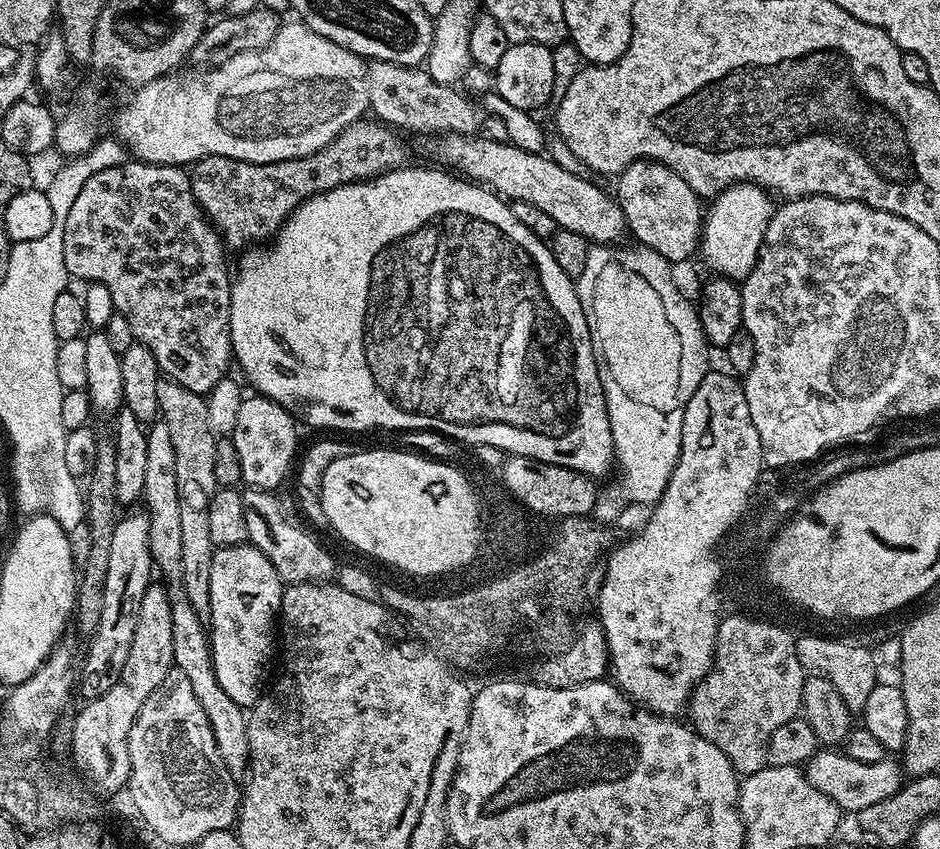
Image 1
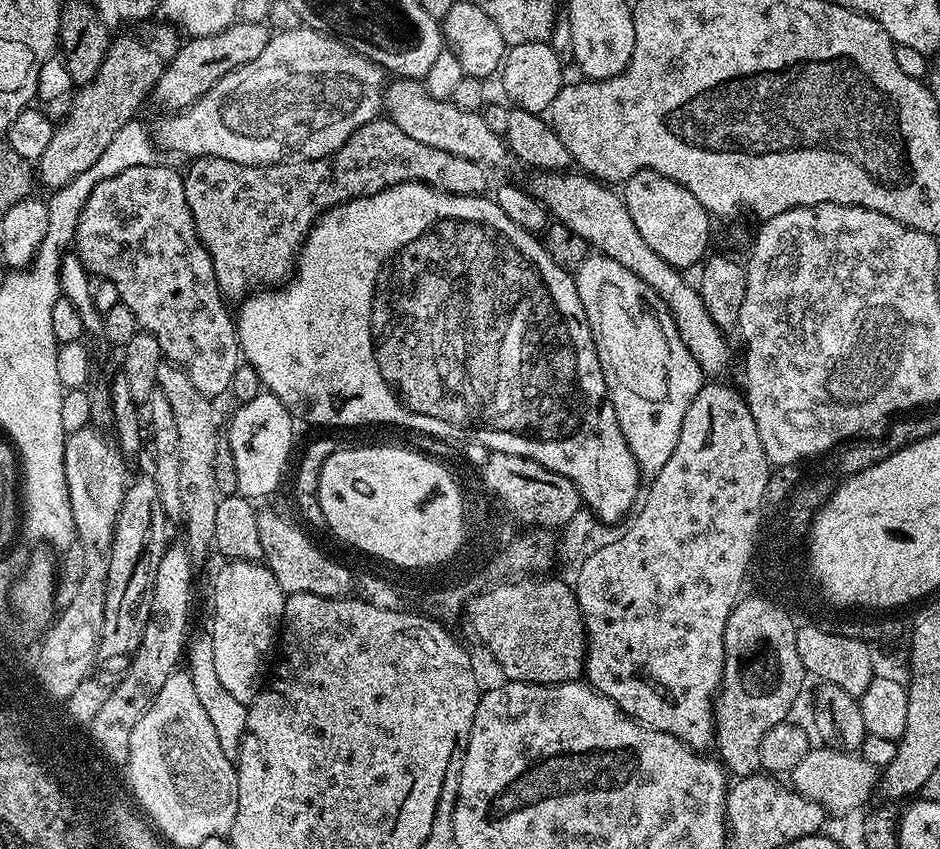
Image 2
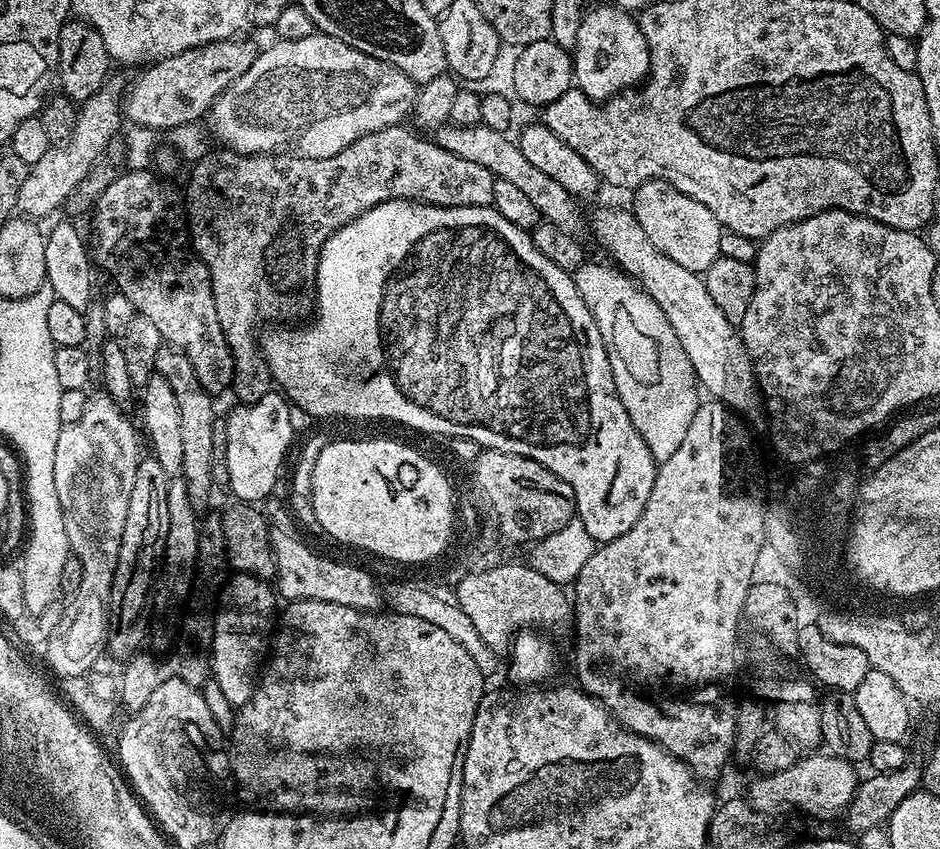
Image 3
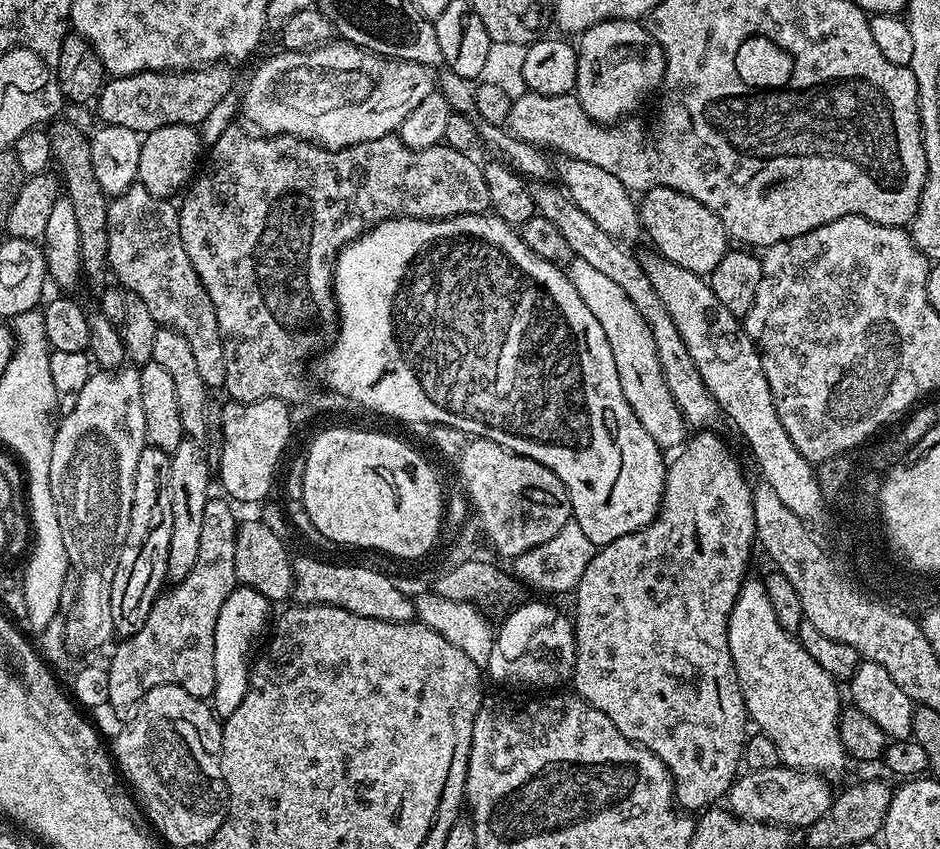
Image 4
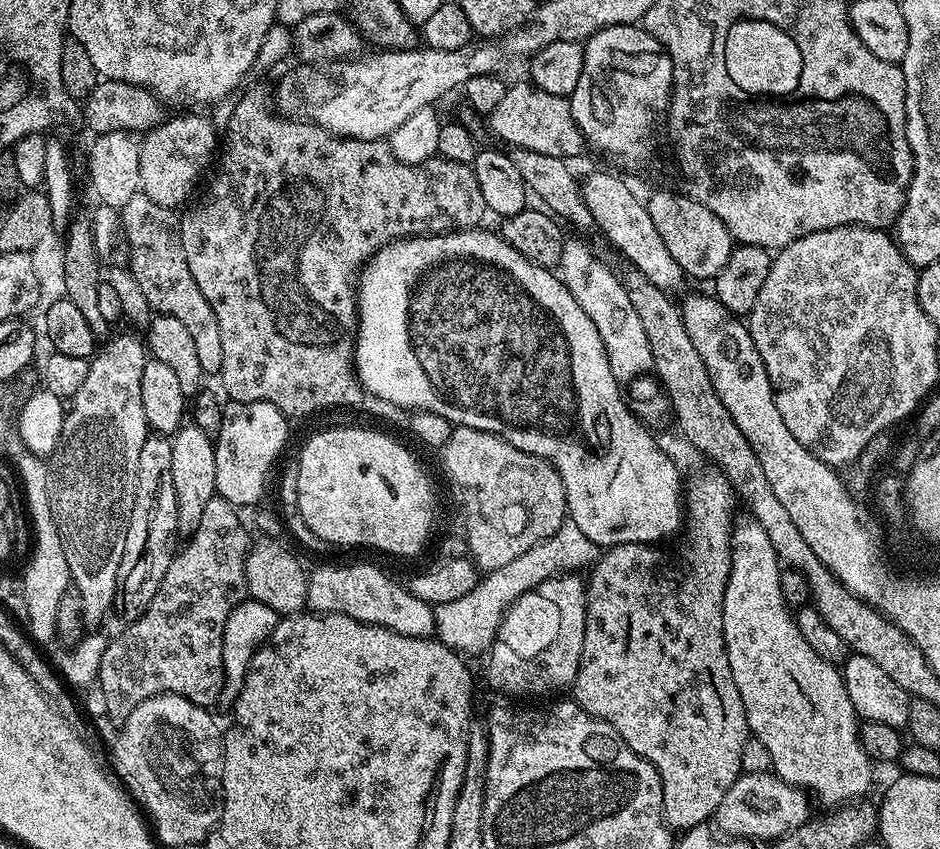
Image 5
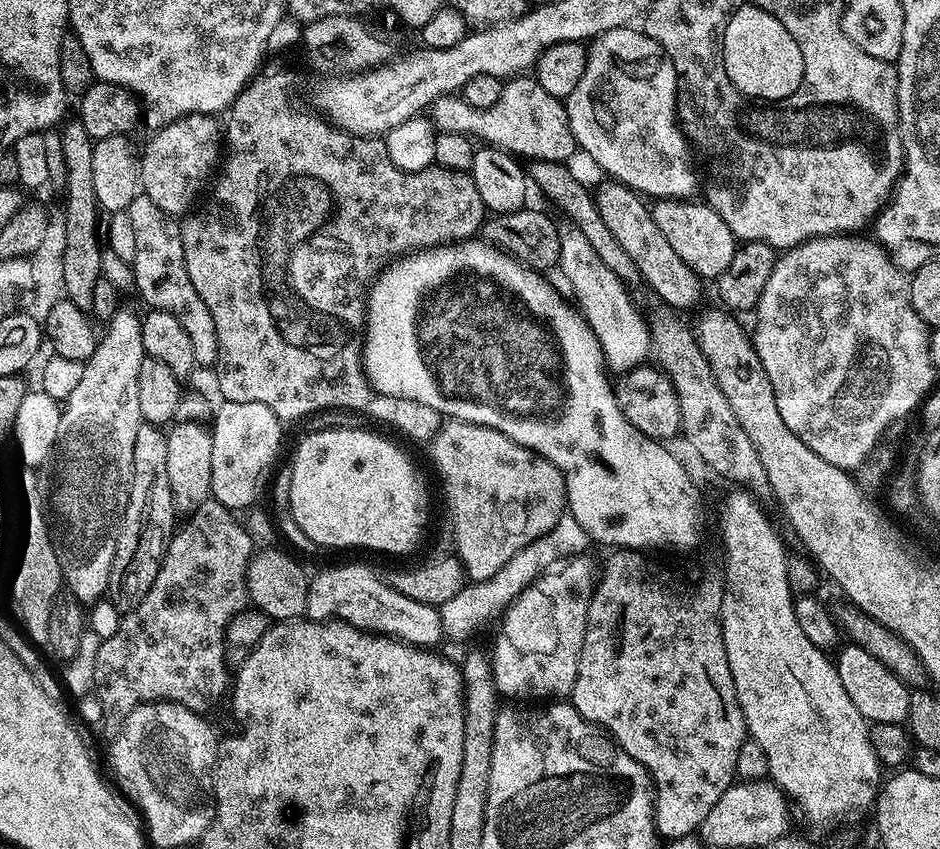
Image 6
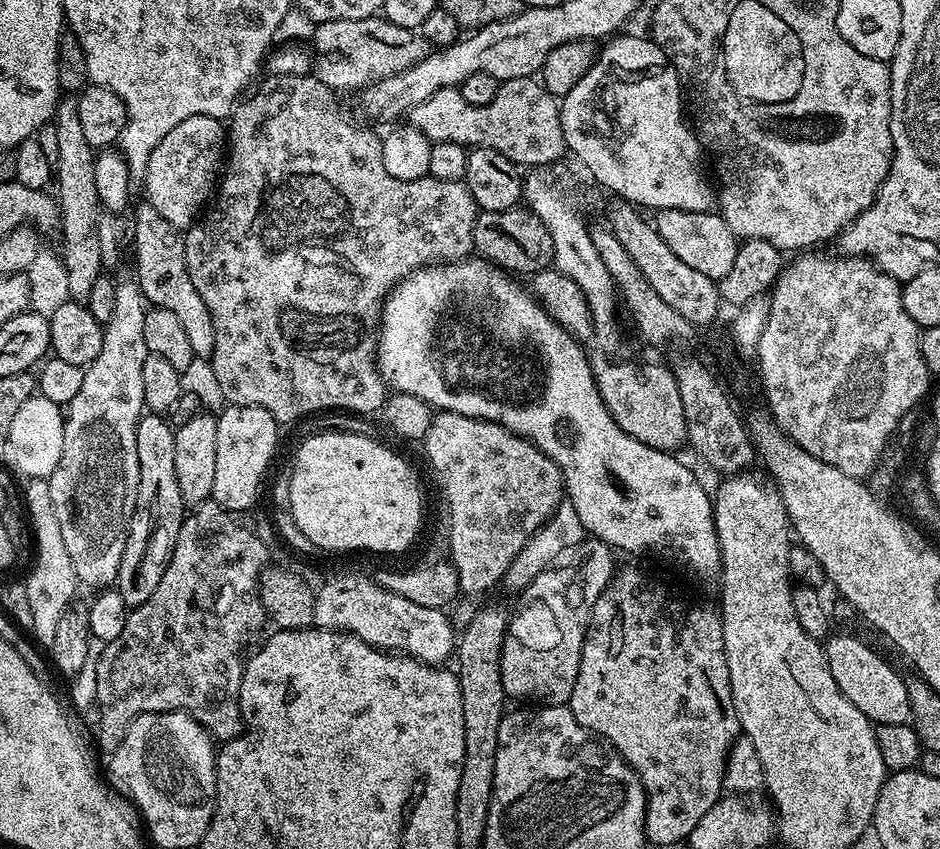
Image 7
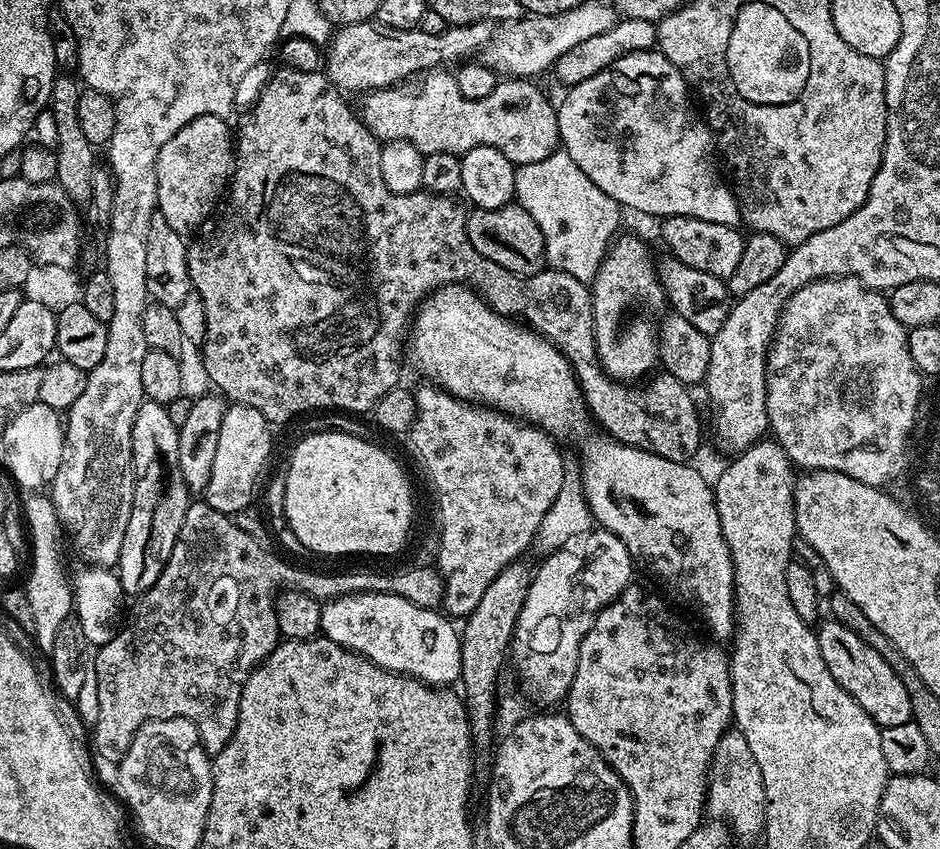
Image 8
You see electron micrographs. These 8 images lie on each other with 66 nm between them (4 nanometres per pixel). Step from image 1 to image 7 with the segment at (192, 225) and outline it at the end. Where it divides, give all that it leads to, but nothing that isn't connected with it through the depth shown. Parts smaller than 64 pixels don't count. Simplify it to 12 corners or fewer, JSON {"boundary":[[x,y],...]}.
{"boundary":[[149,202],[136,212],[136,273],[149,305],[174,310],[193,357],[214,322],[186,270],[183,235]]}

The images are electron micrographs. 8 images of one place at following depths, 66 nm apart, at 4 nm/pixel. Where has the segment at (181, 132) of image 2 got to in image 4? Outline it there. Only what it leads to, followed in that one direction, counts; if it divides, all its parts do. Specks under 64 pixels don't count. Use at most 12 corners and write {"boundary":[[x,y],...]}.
{"boundary":[[333,39],[264,60],[257,133],[345,148],[393,135],[429,65]]}

